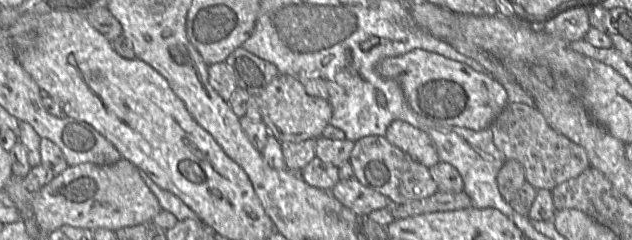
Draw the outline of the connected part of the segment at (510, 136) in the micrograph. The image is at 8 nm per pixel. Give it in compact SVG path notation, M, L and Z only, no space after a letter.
M509 103L488 128L497 149L507 160L516 160L524 166L526 181L537 190L552 190L591 166L586 150L553 130L534 106Z

